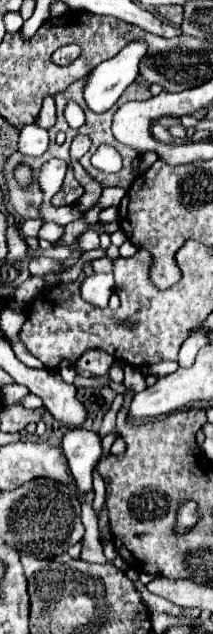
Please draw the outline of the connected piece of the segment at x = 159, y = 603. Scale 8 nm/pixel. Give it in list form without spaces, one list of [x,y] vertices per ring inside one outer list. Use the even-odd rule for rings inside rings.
[[[141,581],[134,582],[141,598],[150,612],[169,613],[175,617],[182,616],[183,608],[177,606],[164,598],[151,594]]]

